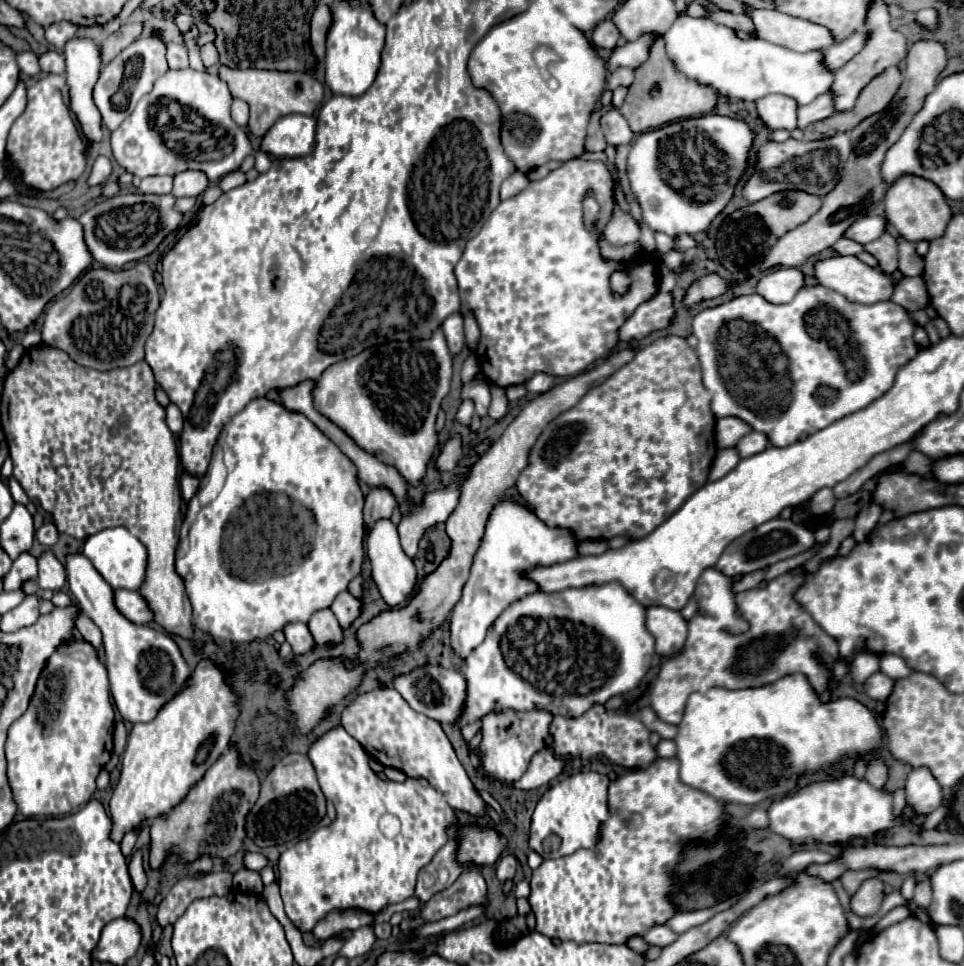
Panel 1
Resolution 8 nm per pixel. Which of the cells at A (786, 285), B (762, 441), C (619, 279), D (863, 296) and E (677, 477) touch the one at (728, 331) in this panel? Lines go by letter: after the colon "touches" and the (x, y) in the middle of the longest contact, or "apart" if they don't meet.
A: touches (780, 303)
B: touches (765, 434)
C: apart
D: touches (846, 298)
E: touches (704, 386)

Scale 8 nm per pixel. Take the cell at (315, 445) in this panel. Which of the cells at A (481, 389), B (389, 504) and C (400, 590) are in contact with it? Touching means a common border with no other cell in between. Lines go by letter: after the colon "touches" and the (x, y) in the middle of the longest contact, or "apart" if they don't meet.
A: apart
B: touches (362, 514)
C: touches (364, 545)

